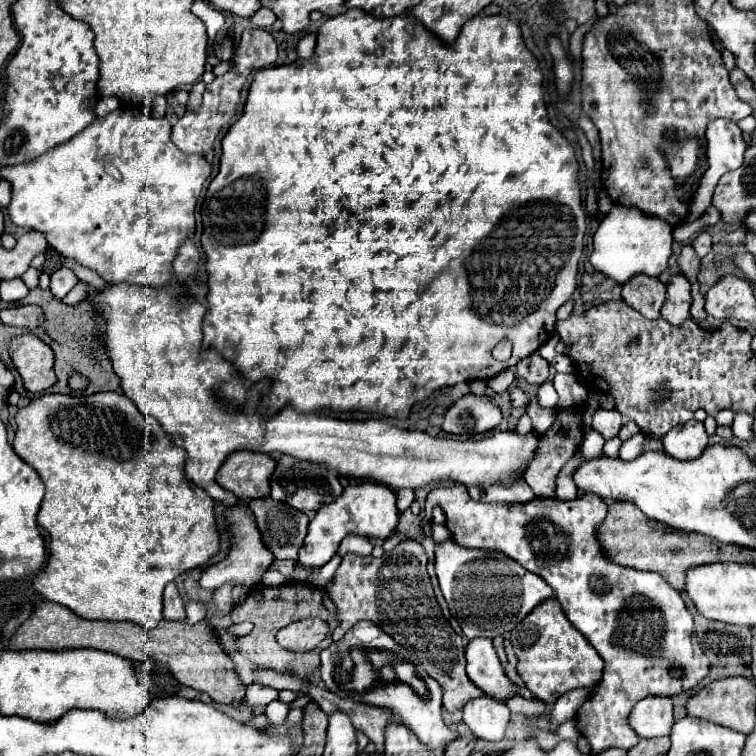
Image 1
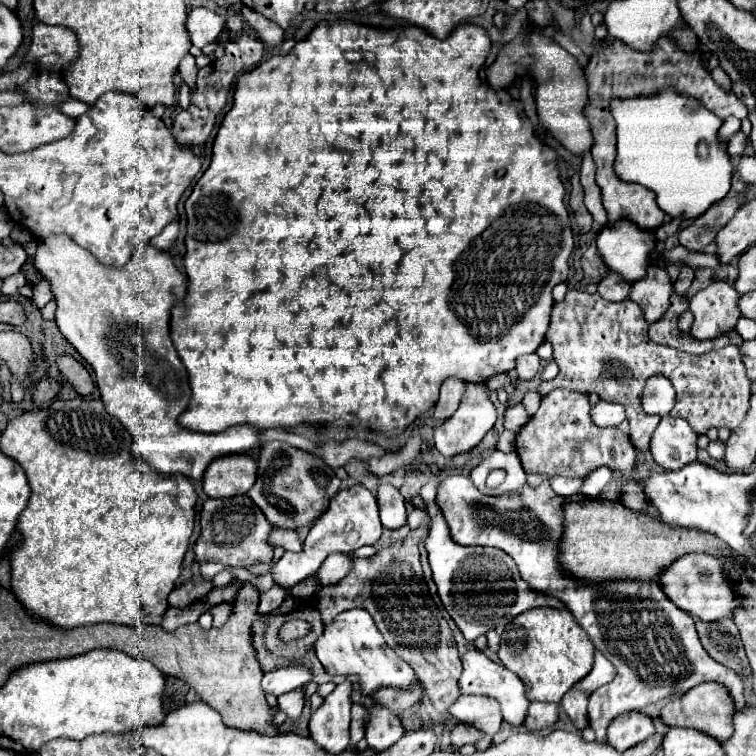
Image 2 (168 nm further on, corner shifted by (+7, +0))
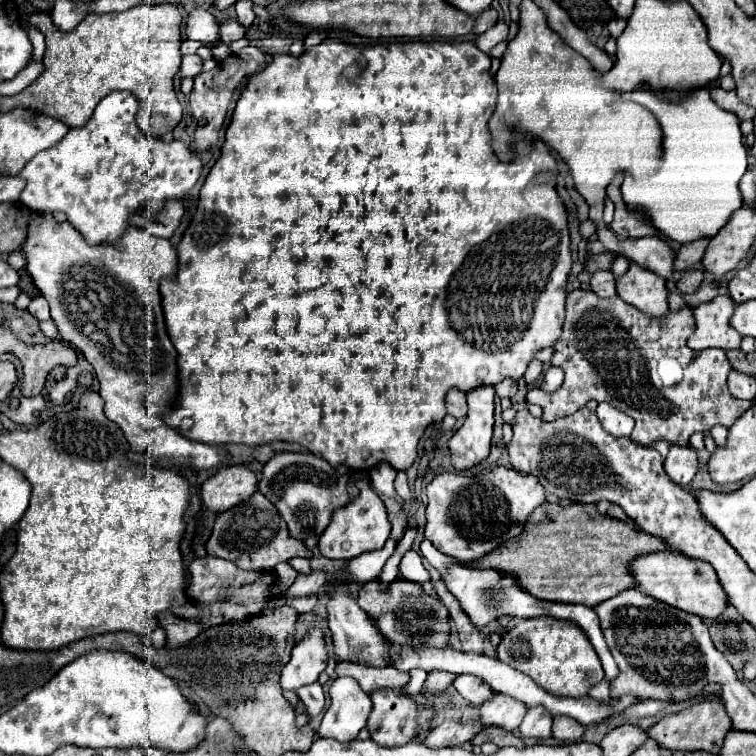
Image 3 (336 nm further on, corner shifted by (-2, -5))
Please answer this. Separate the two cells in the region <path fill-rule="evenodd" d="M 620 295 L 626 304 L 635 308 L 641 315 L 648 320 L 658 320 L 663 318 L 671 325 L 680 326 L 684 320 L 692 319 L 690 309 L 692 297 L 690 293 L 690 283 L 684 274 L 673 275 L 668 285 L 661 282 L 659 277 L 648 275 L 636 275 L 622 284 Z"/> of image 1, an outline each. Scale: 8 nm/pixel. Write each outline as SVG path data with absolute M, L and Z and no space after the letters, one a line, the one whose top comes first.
M679 273L676 276L673 275L667 285L666 299L661 308L661 318L671 325L680 326L683 324L684 320L692 319L690 313L691 303L690 283L686 279L686 276L682 273Z
M636 275L622 284L620 295L626 304L635 308L648 320L661 318L661 308L666 299L667 285L659 277Z

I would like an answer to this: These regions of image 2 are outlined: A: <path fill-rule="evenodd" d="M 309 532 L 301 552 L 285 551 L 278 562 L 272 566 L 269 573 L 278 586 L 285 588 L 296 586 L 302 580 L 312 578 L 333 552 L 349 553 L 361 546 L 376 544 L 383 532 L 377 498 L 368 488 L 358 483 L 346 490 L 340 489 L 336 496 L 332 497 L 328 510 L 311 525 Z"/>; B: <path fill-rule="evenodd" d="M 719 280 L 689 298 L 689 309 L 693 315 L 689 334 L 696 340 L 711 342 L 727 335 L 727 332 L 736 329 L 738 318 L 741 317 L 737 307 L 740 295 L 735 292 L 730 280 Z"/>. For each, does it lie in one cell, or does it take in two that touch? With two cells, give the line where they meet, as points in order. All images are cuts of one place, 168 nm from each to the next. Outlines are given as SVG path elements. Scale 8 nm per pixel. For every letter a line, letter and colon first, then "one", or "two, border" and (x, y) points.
A: one
B: one

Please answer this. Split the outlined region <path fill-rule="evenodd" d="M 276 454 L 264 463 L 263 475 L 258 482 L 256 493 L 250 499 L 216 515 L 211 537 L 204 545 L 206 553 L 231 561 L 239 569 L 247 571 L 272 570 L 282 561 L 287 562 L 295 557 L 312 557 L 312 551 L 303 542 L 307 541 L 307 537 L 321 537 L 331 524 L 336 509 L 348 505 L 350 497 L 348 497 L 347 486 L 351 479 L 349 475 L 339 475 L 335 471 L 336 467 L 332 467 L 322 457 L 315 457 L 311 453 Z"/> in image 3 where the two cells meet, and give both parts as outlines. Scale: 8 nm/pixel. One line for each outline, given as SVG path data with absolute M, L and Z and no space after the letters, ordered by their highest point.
M276 453L263 466L263 475L258 482L258 491L273 503L282 521L285 521L289 534L301 542L307 537L321 537L331 524L336 509L350 502L347 489L349 475L339 475L322 457L311 453Z
M258 490L250 499L216 515L211 537L204 546L209 555L231 561L239 569L247 571L272 570L282 561L312 557L312 551L306 544L291 537L276 507Z

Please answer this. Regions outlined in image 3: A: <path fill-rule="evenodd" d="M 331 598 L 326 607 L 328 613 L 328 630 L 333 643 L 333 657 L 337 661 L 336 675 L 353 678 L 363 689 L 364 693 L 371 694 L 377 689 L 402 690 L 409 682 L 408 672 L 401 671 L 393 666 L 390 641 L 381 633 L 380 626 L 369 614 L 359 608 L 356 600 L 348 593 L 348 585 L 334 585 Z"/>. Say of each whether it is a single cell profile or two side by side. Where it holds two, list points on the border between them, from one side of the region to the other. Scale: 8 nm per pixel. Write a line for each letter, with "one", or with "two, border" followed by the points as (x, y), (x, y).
A: two, border (337, 663), (350, 661), (374, 667), (392, 667)

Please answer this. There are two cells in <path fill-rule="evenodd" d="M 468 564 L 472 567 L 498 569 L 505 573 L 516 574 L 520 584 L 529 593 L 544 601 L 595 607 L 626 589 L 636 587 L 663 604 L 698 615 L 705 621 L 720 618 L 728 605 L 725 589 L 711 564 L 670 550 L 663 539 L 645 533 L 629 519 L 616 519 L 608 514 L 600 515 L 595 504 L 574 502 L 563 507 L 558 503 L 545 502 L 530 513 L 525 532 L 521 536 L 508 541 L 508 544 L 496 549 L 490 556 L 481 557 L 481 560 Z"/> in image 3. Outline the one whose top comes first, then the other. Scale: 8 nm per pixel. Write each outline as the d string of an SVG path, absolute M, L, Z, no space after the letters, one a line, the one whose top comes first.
M545 502L530 513L525 532L490 556L468 562L472 567L516 574L537 599L595 607L636 586L629 572L634 560L648 553L670 550L660 537L645 533L629 519L600 515L597 505L574 502L563 507Z
M674 550L657 551L638 557L629 567L629 572L635 579L636 588L642 589L663 604L698 615L705 621L717 620L727 609L725 589L713 566L706 561L691 559Z

